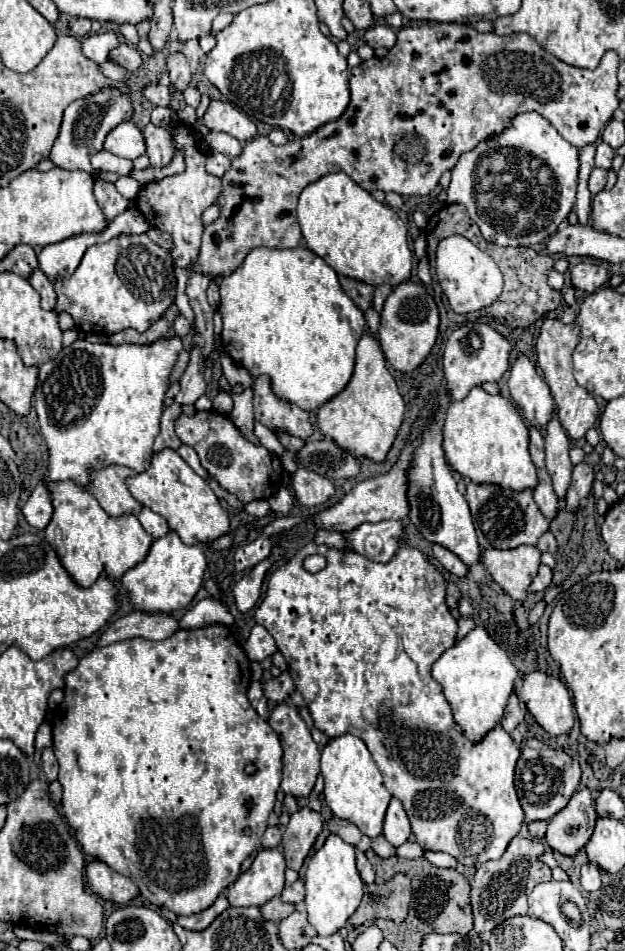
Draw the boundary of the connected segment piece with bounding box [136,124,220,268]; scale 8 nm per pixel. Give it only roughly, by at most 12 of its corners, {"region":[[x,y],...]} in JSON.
{"region":[[176,126],[186,170],[148,182],[136,196],[150,226],[172,236],[174,264],[200,252],[202,212],[216,202],[220,178]]}

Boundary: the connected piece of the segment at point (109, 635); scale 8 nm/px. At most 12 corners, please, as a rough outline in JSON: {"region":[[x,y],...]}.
{"region":[[134,612],[112,622],[96,646],[130,638],[166,640],[178,630],[168,614]]}

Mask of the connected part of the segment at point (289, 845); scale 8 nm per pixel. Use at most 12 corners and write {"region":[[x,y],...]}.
{"region":[[296,810],[282,838],[288,868],[302,868],[324,826],[322,814]]}

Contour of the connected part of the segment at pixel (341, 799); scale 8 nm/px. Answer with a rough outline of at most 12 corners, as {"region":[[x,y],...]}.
{"region":[[352,734],[322,750],[332,814],[380,836],[392,794]]}

